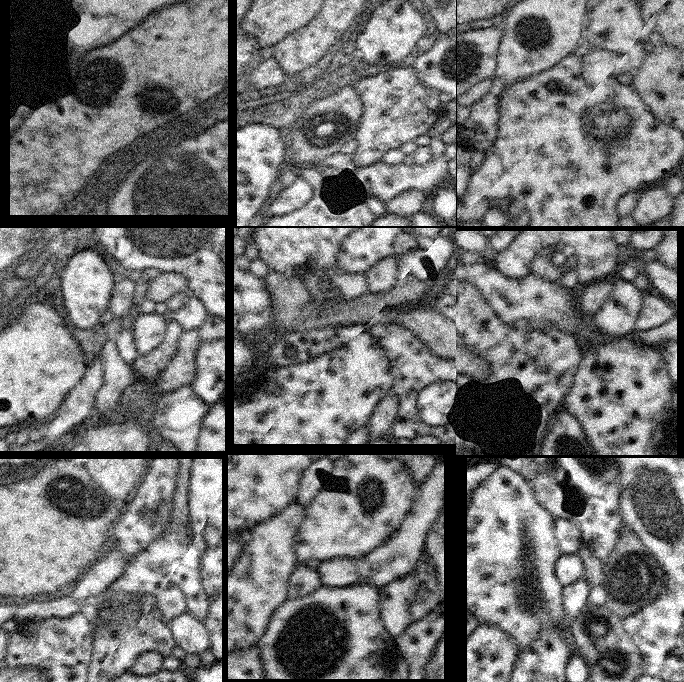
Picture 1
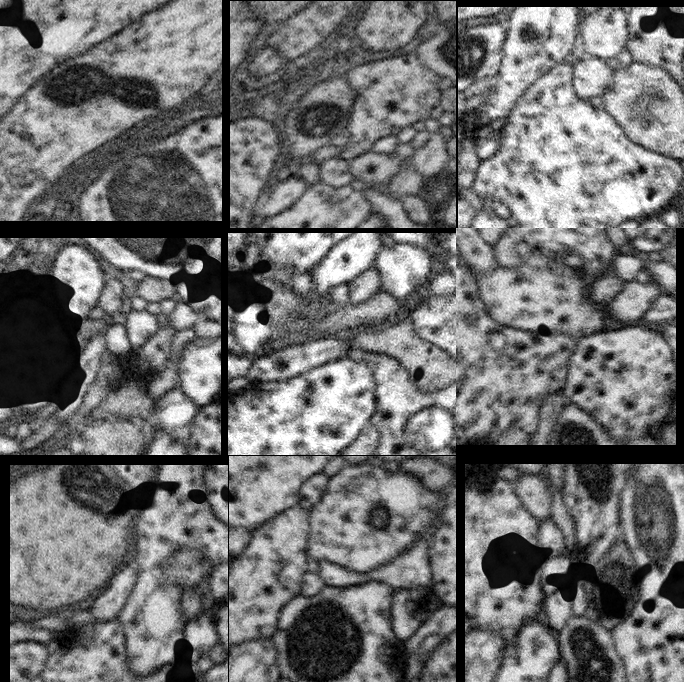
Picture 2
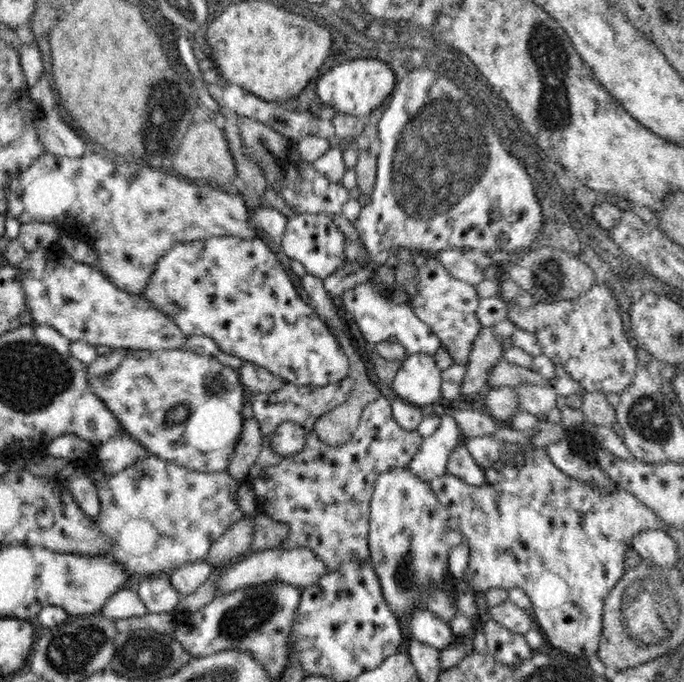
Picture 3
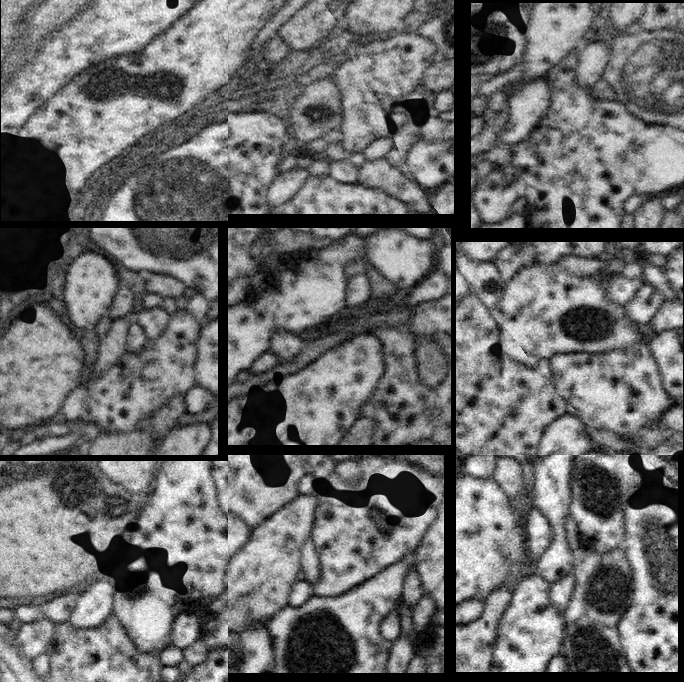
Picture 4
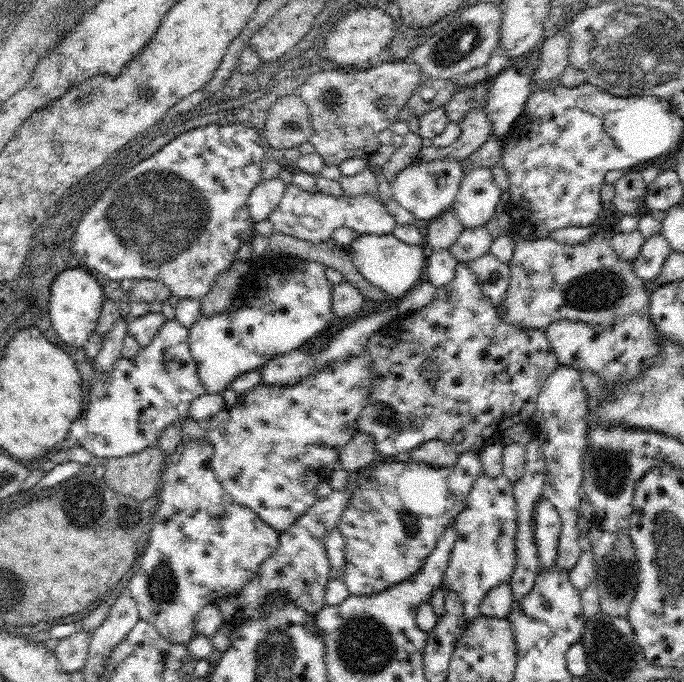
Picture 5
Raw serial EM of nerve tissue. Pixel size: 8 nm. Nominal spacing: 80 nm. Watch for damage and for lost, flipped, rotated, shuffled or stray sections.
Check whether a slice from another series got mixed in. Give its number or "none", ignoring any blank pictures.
none

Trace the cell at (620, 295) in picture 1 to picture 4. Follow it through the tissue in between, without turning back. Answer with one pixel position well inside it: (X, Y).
(648, 300)

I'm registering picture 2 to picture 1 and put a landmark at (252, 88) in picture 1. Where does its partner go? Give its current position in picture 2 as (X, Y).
(246, 82)

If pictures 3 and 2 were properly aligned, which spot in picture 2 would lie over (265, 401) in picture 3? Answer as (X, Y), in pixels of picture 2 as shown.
(383, 447)

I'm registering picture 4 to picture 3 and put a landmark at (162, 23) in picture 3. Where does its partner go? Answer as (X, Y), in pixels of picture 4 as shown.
(0, 478)

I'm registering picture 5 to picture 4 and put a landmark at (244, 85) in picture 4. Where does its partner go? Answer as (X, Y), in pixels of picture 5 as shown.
(218, 100)

